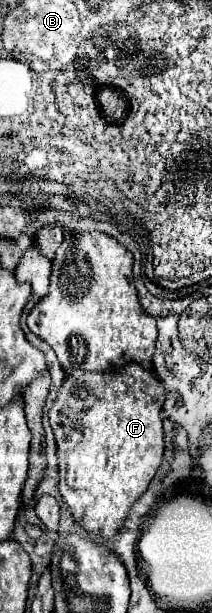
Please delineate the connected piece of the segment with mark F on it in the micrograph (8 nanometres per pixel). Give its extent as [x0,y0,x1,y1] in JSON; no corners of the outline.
[49,362,165,538]

